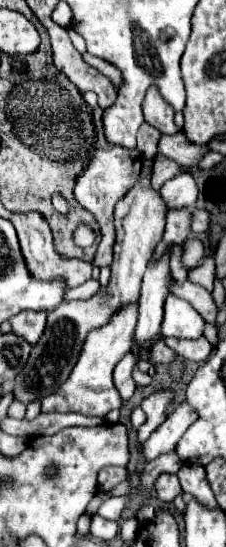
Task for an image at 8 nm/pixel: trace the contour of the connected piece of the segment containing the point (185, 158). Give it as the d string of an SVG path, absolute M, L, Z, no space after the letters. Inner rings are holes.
M184 133L176 135L162 135L158 143L158 151L170 159L174 159L182 169L198 167L200 159L210 151L208 145L194 145L186 141Z

